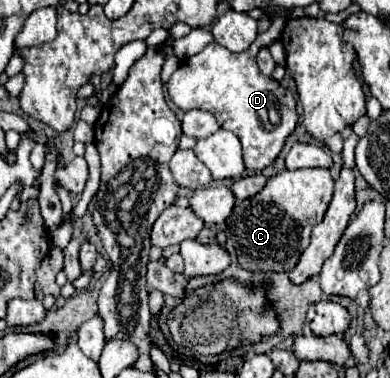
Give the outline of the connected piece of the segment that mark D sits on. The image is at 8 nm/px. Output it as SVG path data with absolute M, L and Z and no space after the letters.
M276 16L272 20L272 26L266 32L258 34L254 44L240 54L234 54L212 42L200 54L188 58L166 82L168 96L178 108L182 108L184 112L192 108L212 112L222 128L238 136L242 144L244 166L248 172L260 172L266 166L274 164L284 148L286 138L298 124L294 96L274 78L264 76L256 64L258 52L280 38L284 24L286 20L282 16Z

